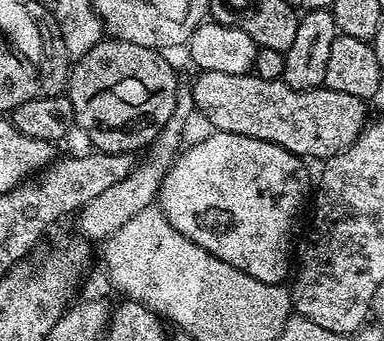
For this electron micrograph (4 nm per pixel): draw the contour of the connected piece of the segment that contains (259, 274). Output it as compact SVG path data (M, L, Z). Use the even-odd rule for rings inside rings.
M214 130L212 134L210 139L201 139L194 147L187 148L188 146L186 146L184 148L185 155L184 151L178 154L174 163L169 166L169 170L165 172L159 196L161 212L168 217L175 229L179 229L179 233L186 235L195 245L199 245L215 257L219 257L219 261L227 261L227 265L231 265L264 283L281 283L283 279L281 270L285 267L285 255L281 252L281 238L285 235L285 226L288 225L289 219L293 219L297 215L297 203L301 203L305 199L305 171L297 164L300 163L298 156L291 155L287 149L282 147L274 147L273 144L262 139L247 139L239 133L227 133L219 130Z

